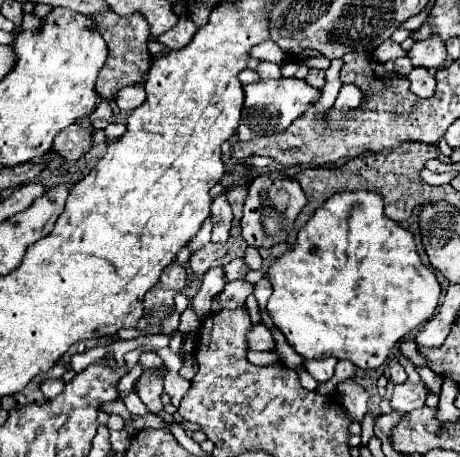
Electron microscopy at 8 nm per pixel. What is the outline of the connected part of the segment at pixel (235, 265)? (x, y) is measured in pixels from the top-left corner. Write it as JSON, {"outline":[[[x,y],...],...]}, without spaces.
{"outline":[[[235,258],[227,266],[223,266],[223,278],[225,278],[225,282],[233,282],[237,278],[243,278],[245,272],[247,272],[247,266],[245,266],[243,258]]]}

